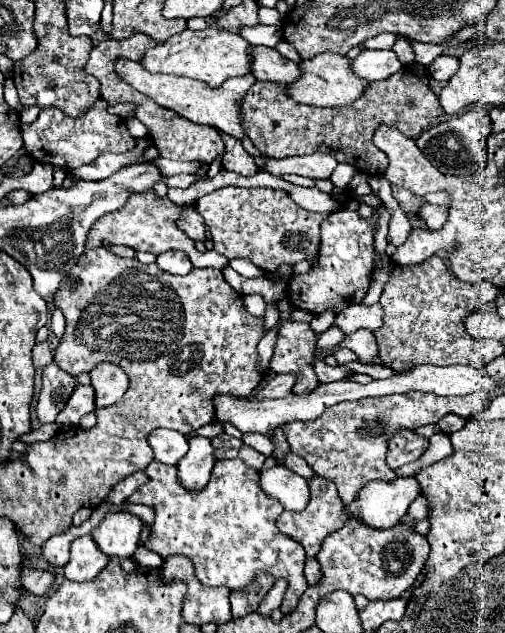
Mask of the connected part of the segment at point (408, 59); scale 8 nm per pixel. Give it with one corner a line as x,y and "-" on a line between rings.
398,37
396,45
392,47
392,51
398,55
402,65
412,65
414,63
414,51
410,47
410,43
406,41
406,37

